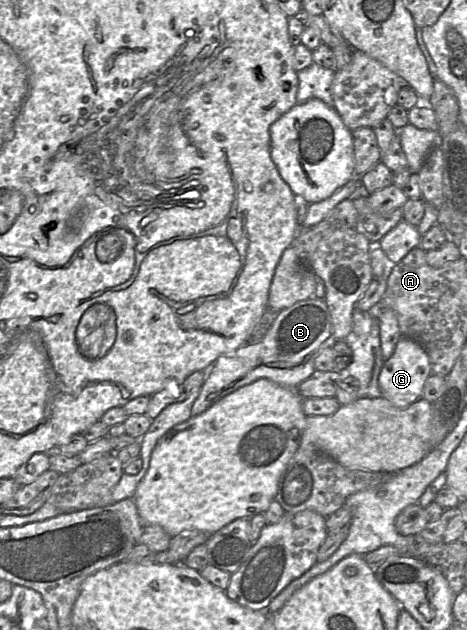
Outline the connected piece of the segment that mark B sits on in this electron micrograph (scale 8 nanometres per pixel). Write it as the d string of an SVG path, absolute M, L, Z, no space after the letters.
M311 297L281 310L259 342L244 344L229 354L221 355L214 365L206 368L207 377L193 403L191 416L200 415L224 396L261 378L297 388L316 370L314 360L320 348L331 341L331 316L323 298Z

